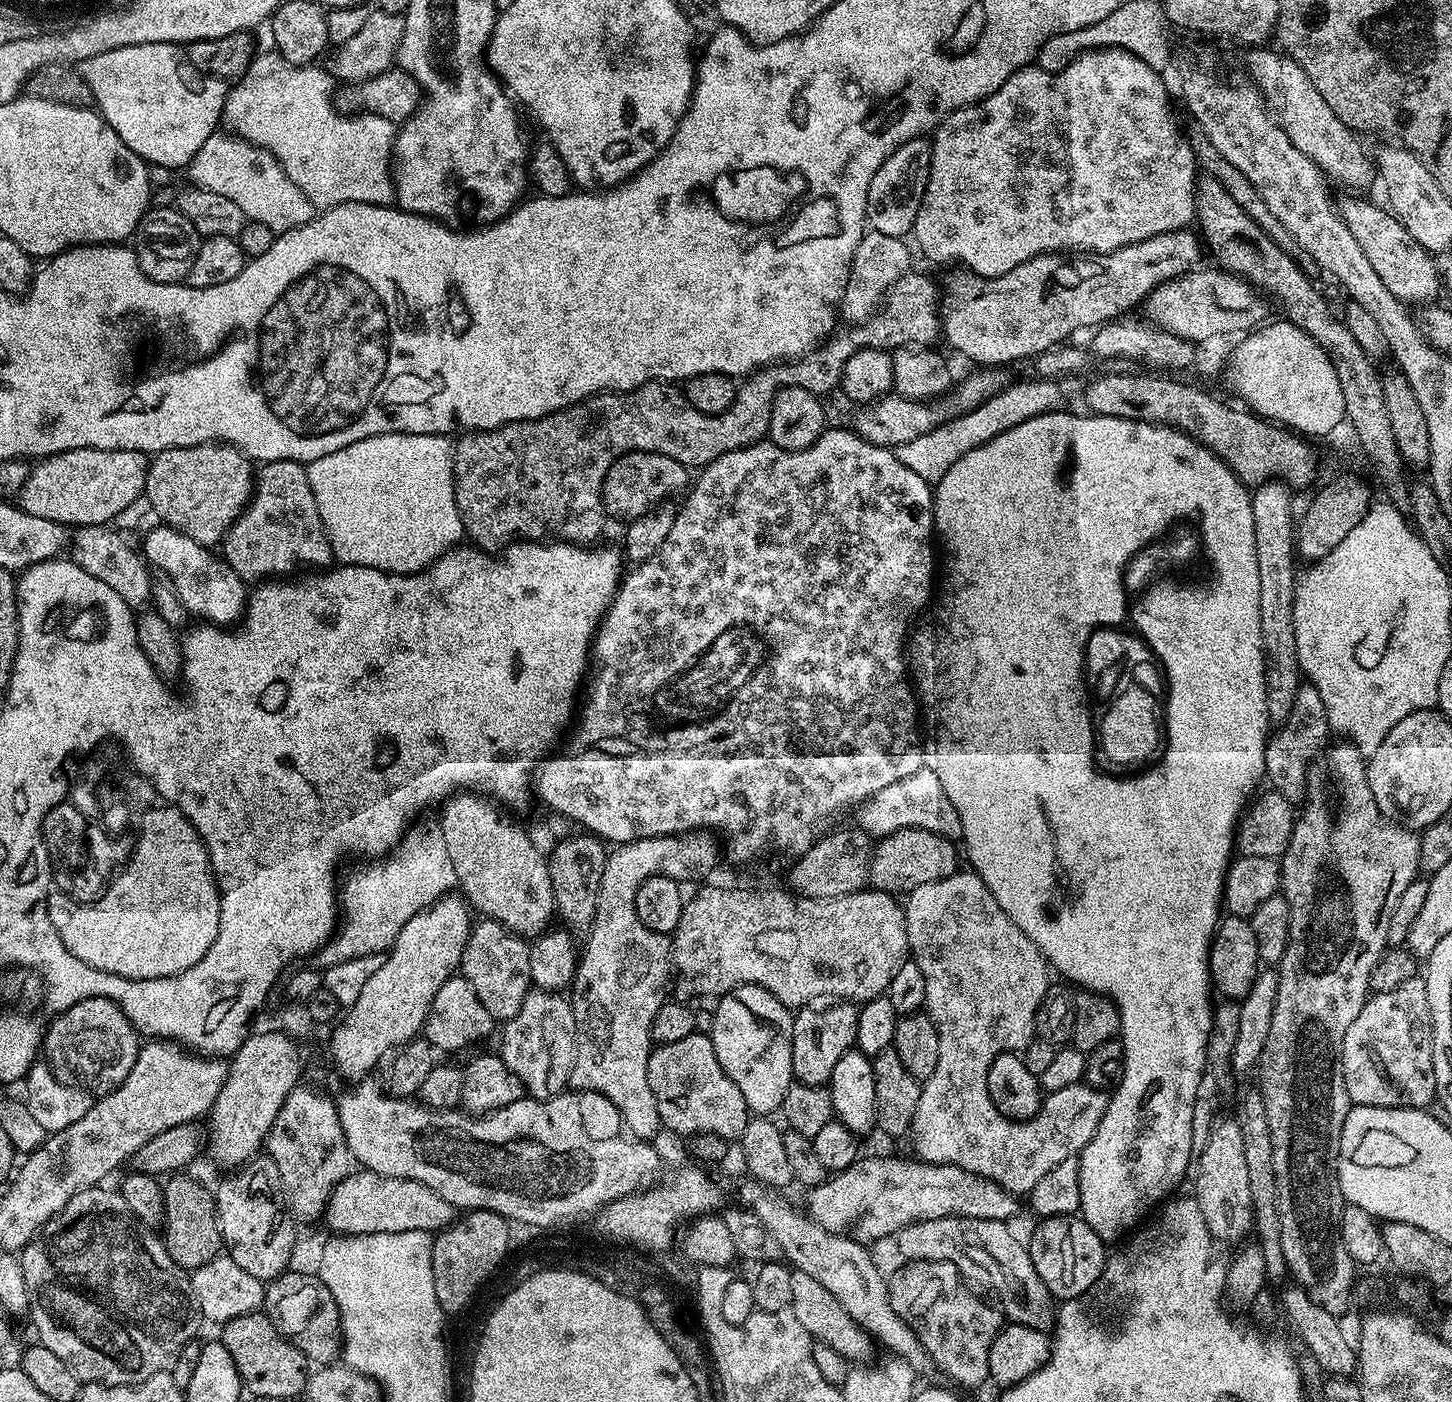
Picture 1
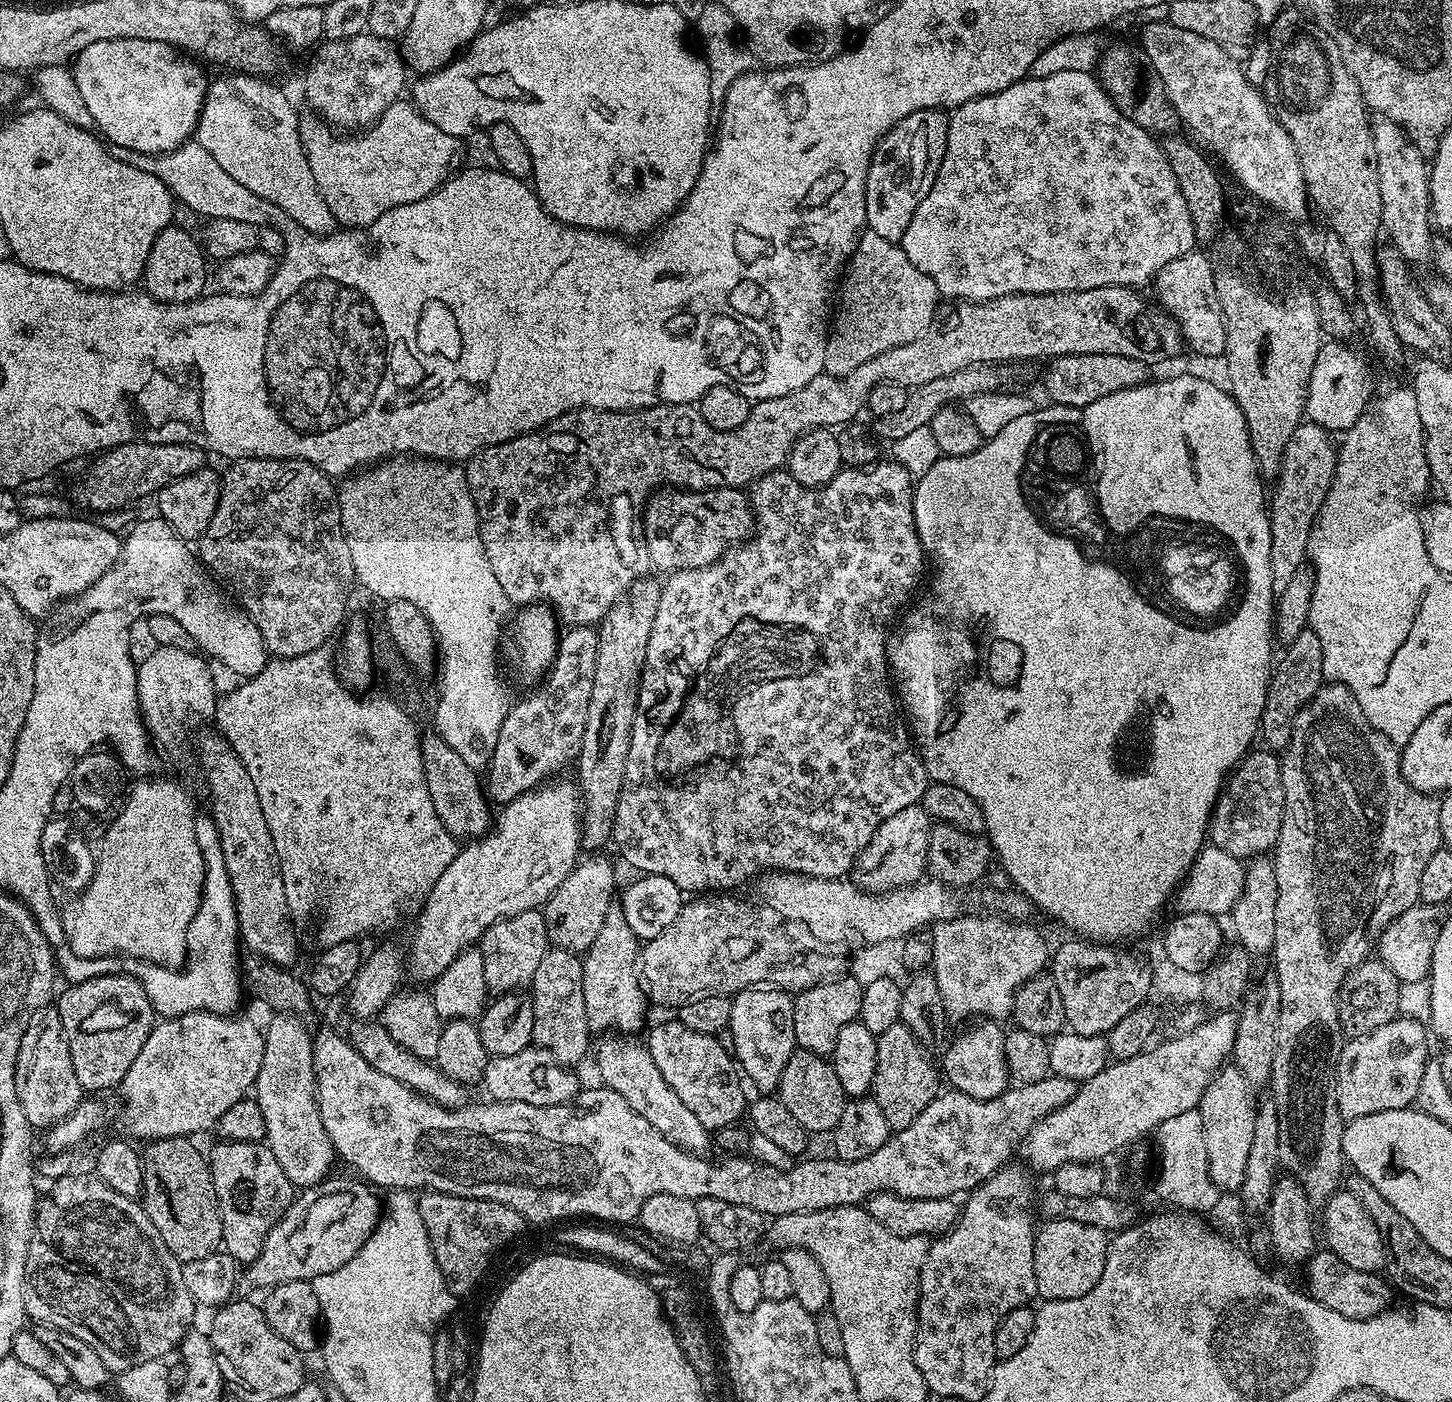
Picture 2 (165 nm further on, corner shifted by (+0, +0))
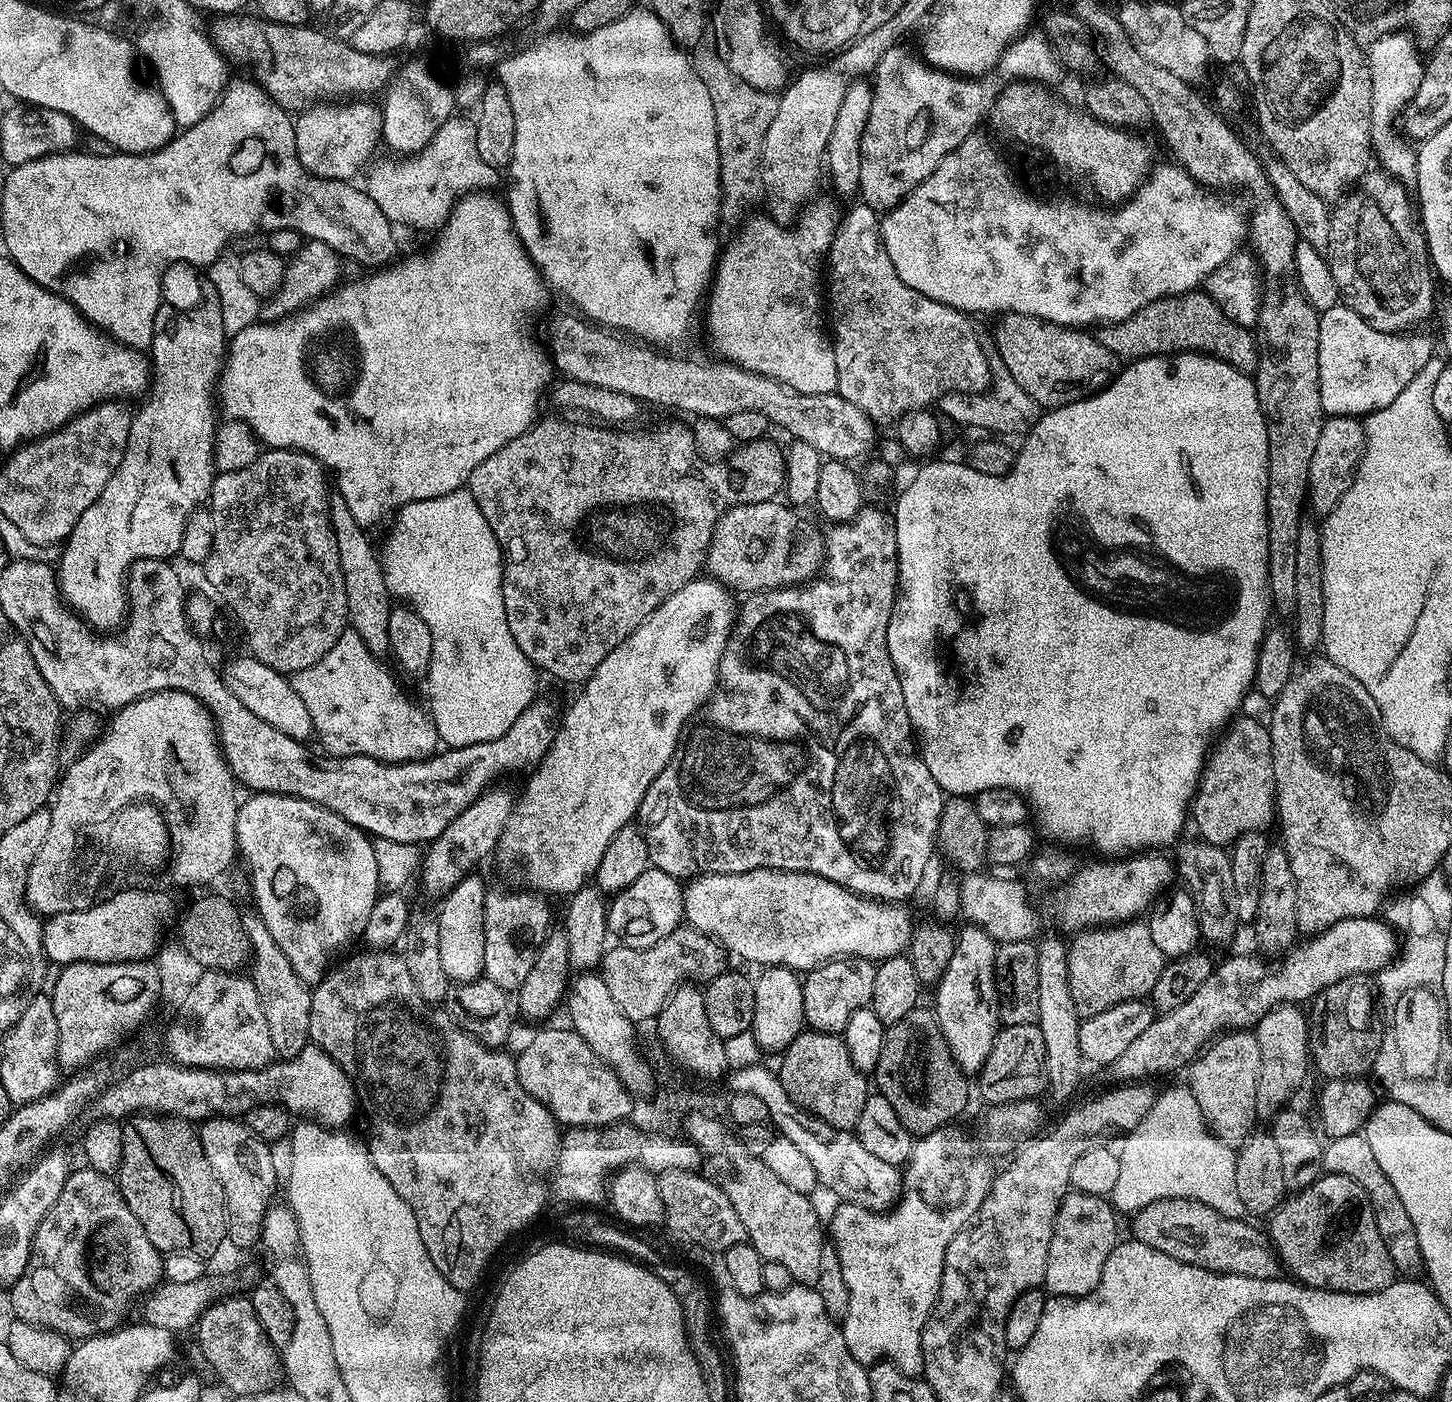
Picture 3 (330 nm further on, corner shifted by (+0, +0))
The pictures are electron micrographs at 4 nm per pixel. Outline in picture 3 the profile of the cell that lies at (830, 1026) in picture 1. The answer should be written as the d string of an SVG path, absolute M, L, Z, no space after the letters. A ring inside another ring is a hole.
M857 956L829 960L827 964L811 969L802 980L805 1025L813 1032L843 1033L846 1022L850 1022L854 1010L862 1010L871 1005L875 973L876 964L873 961L863 960Z

